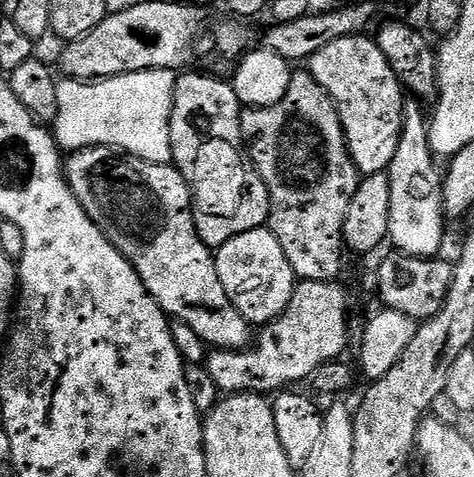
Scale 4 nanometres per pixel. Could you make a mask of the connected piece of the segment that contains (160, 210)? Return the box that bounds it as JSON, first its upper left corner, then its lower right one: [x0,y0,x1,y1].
[65,146,252,350]

